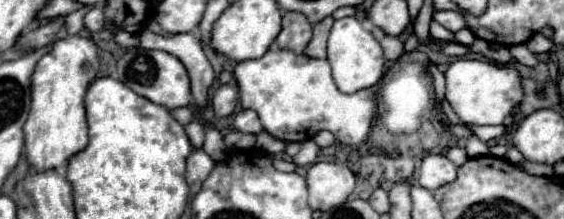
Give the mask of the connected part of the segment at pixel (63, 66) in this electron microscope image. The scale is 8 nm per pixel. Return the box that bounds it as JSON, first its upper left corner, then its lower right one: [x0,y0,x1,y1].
[25,35,99,171]

